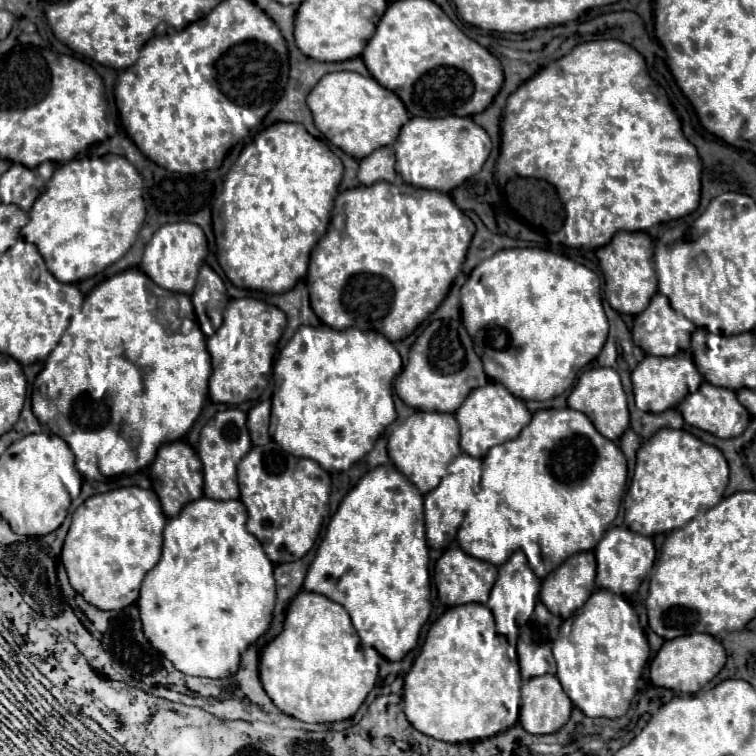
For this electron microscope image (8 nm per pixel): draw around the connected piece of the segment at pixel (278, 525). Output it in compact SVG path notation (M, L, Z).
M270 442L266 446L254 446L238 464L238 486L240 500L248 508L248 532L260 540L266 556L274 564L296 562L314 546L330 498L330 474L320 468L318 462L290 456L288 452L278 448L276 442Z

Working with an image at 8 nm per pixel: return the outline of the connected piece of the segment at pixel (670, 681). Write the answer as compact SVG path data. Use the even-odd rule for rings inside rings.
M690 634L678 640L668 640L650 664L650 680L656 686L670 688L676 692L696 694L704 688L726 664L726 650L722 642L710 634Z

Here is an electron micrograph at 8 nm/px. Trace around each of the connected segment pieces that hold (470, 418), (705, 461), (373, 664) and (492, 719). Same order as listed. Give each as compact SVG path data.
M488 382L486 386L470 392L470 396L464 400L464 404L456 410L454 416L460 424L460 448L462 448L462 452L466 452L474 458L482 458L492 446L514 440L518 436L518 432L532 418L532 414L524 406L524 402L518 400L516 396L512 396L498 382Z
M664 428L664 430L656 432L638 450L634 478L632 478L630 488L626 492L626 498L624 498L626 526L632 532L638 532L638 534L644 534L644 536L672 532L672 530L684 526L686 522L690 522L700 512L706 512L706 510L714 508L722 500L726 484L728 484L728 462L726 462L726 458L722 456L722 452L718 448L704 444L702 440L692 436L690 432Z
M298 592L290 602L284 630L260 654L260 680L270 700L302 722L340 722L352 718L378 678L380 654L360 646L348 612L330 598Z
M462 604L430 626L422 652L406 674L402 706L418 732L452 744L474 742L518 722L521 686L516 648L496 632L492 612L484 604Z

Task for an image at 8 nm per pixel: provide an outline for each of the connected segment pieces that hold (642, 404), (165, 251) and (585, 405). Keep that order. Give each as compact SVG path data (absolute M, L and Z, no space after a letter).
M678 352L676 356L670 358L660 358L660 356L646 356L636 370L632 372L632 384L634 384L634 398L636 398L636 406L644 412L652 412L652 414L660 414L664 410L676 408L684 396L690 392L688 384L686 384L686 376L694 374L694 362L692 356L688 352Z
M174 222L174 224L164 224L158 228L152 236L152 240L144 248L142 256L142 272L148 274L158 286L170 290L170 292L182 292L182 294L192 294L198 270L206 258L206 236L198 224L190 222Z
M590 368L586 370L580 378L574 390L568 396L568 406L574 410L584 412L592 424L596 426L598 432L602 432L608 440L618 442L624 430L628 428L630 416L628 416L628 404L626 404L626 394L622 390L620 376L612 368Z

